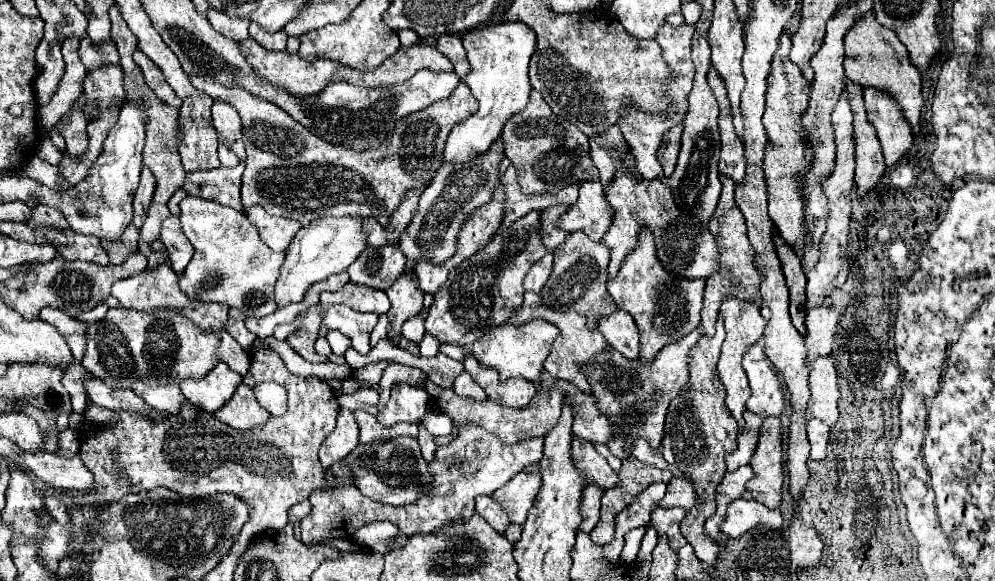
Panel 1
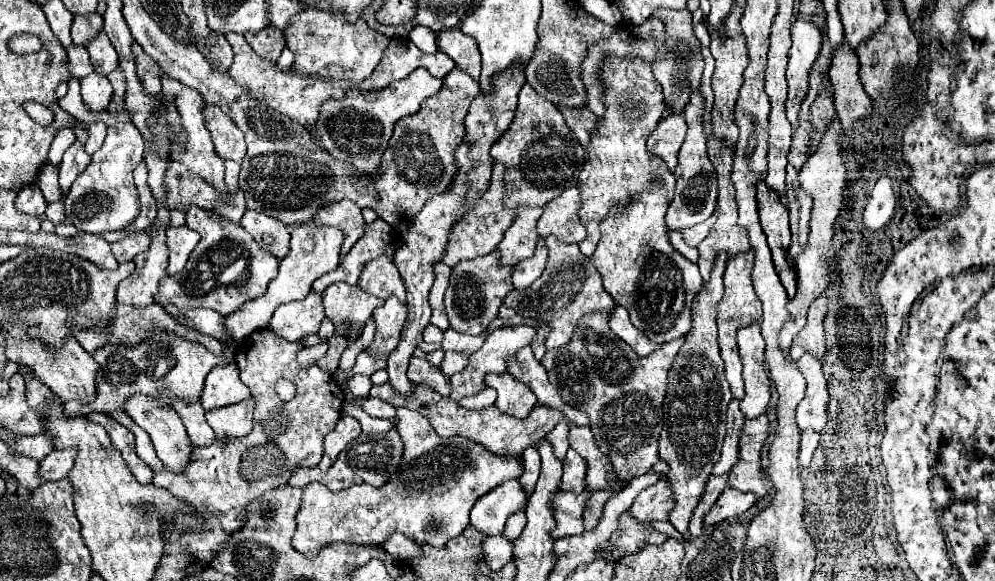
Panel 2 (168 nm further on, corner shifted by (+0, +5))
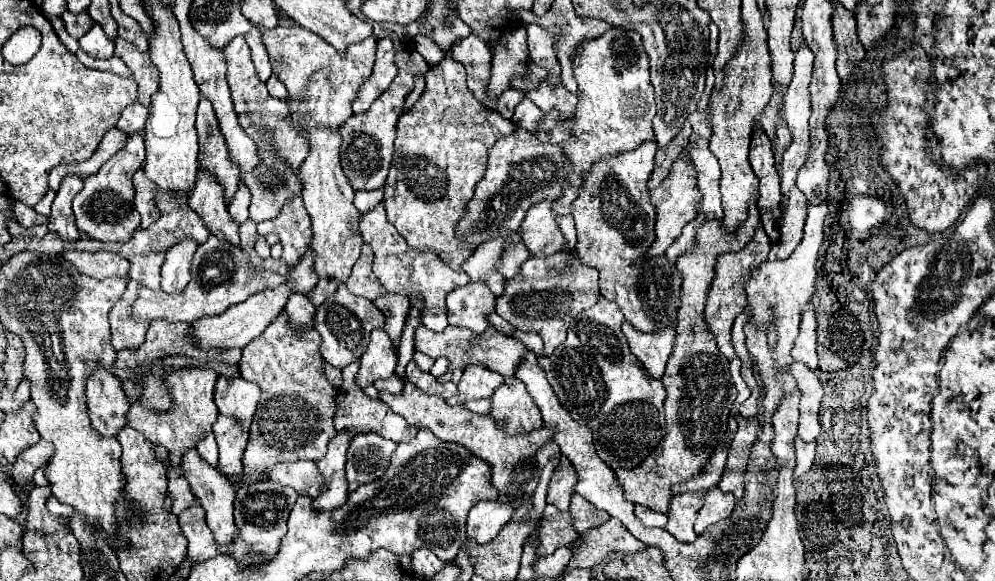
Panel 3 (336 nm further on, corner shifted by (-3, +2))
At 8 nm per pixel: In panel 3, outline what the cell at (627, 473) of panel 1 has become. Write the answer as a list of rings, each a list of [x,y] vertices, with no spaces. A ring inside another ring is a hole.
[[[573,494],[571,498],[571,508],[569,508],[571,516],[573,516],[573,526],[579,534],[603,524],[609,520],[609,514],[605,514],[603,510],[597,510],[595,506],[591,506],[591,502],[587,502],[583,496]]]

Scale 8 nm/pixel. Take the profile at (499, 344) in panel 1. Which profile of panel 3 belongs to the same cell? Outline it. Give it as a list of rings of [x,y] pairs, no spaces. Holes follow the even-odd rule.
[[[471,364],[465,368],[457,384],[459,394],[449,398],[447,404],[465,404],[469,400],[489,398],[495,392],[495,388],[499,388],[501,384],[503,384],[501,374],[493,374],[493,370],[489,370],[483,364]]]

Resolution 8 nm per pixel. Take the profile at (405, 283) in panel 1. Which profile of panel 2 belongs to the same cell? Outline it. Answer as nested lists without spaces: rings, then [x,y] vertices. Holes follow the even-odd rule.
[[[386,299],[384,307],[378,307],[372,313],[372,319],[376,323],[376,339],[366,349],[368,355],[372,355],[376,359],[386,359],[390,355],[390,351],[396,349],[406,313],[408,313],[408,307],[404,303],[400,303],[398,299]]]

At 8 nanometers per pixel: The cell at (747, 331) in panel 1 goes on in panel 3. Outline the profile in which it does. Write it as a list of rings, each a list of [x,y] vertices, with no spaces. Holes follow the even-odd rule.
[[[759,226],[755,230],[755,236],[753,240],[739,252],[731,252],[731,254],[723,254],[719,260],[717,260],[717,266],[715,266],[715,278],[713,278],[713,284],[711,284],[711,290],[709,290],[709,296],[707,296],[707,306],[705,306],[705,322],[709,326],[709,330],[715,334],[717,338],[717,346],[719,346],[719,352],[723,356],[727,356],[729,360],[733,360],[737,354],[731,346],[731,326],[733,326],[733,320],[745,312],[747,308],[747,296],[745,296],[745,284],[747,280],[751,278],[751,272],[755,268],[759,268],[761,262],[765,262],[769,258],[769,250],[771,250],[771,242],[769,242],[769,236],[765,234],[765,230]]]

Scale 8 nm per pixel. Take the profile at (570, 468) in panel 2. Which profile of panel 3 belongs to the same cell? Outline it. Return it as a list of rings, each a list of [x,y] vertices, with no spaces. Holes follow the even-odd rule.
[[[561,456],[561,464],[557,466],[557,470],[549,482],[547,502],[555,504],[563,512],[569,510],[573,488],[575,488],[575,468],[571,466],[571,462],[565,456]]]

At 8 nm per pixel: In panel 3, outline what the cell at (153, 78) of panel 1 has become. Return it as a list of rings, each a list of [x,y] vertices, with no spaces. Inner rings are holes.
[[[120,37],[115,39],[114,44],[114,55],[119,56],[129,66],[135,82],[139,84],[139,98],[137,100],[143,106],[149,106],[151,96],[157,92],[157,86],[159,86],[159,72],[157,72],[155,64],[151,62],[151,56],[147,52],[141,52],[137,46],[133,46],[131,42]]]

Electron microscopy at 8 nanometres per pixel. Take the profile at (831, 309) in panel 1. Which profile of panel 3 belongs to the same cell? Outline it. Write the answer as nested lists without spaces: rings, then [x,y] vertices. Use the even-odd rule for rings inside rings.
[[[805,310],[801,318],[801,330],[791,350],[795,362],[803,362],[809,368],[817,368],[817,316],[813,310]]]

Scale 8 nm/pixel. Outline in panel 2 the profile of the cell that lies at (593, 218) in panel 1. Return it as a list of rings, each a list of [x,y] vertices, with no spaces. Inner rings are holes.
[[[568,187],[562,195],[548,201],[544,213],[538,219],[538,235],[548,237],[554,235],[562,243],[580,243],[584,241],[584,223],[576,217],[580,205],[580,191],[576,187]]]

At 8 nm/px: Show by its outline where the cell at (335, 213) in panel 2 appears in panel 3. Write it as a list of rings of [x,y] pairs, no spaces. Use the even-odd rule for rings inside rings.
[[[297,24],[279,26],[275,30],[261,30],[261,34],[271,56],[273,72],[287,86],[291,120],[305,128],[311,140],[309,156],[301,166],[301,180],[305,210],[311,216],[311,250],[315,252],[315,270],[321,276],[315,290],[309,294],[309,300],[319,306],[337,290],[339,284],[349,278],[351,268],[357,262],[363,246],[359,234],[359,222],[363,214],[353,204],[355,190],[347,182],[339,164],[341,136],[337,128],[353,114],[351,102],[363,82],[371,76],[377,52],[377,38],[365,38],[363,42],[347,46],[345,54],[337,54],[337,50],[321,36]]]

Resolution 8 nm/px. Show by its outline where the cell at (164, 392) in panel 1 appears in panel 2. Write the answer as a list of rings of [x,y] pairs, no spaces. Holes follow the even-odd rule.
[[[174,403],[172,407],[180,415],[186,431],[190,435],[192,445],[206,447],[206,445],[210,445],[214,441],[216,435],[212,431],[212,427],[208,427],[208,423],[204,419],[204,409],[202,409],[200,403],[192,403],[192,405],[188,405],[188,403]]]

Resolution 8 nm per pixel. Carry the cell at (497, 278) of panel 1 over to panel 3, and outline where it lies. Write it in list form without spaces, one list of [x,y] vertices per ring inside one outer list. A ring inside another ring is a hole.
[[[481,280],[455,288],[447,296],[449,324],[483,334],[489,326],[487,318],[495,312],[495,300],[497,296],[491,294],[487,284]]]

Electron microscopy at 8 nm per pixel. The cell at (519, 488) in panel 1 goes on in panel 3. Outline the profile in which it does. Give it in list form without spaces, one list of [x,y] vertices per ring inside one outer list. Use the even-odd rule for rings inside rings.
[[[485,500],[471,508],[467,516],[467,534],[473,536],[479,544],[491,542],[499,530],[511,520],[513,506],[507,502]]]

